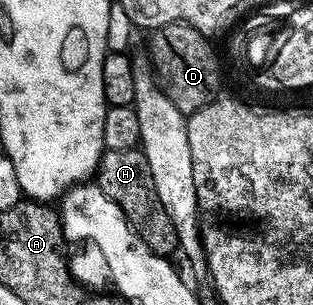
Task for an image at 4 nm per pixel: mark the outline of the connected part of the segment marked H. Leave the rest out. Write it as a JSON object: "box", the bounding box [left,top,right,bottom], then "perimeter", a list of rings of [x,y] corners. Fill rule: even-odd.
{"box":[96,148,178,258],"perimeter":[[[141,148],[128,151],[112,151],[106,149],[98,161],[96,183],[120,211],[128,219],[134,233],[148,243],[148,247],[156,255],[164,258],[178,249],[178,232],[172,227],[172,219],[168,219],[168,211],[164,211],[164,203],[160,203],[160,195],[156,195],[156,187],[152,183],[152,171],[148,167],[148,159],[142,154]]]}

